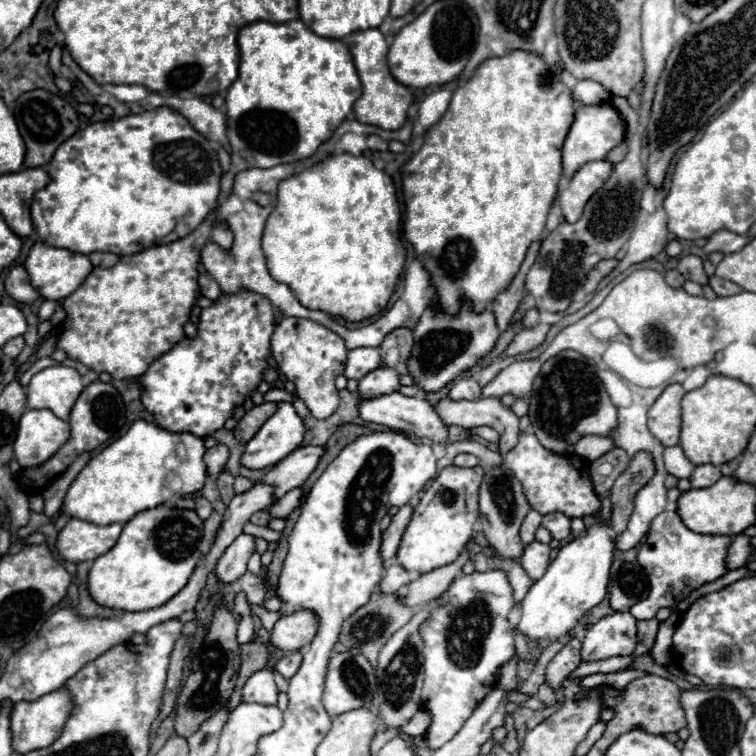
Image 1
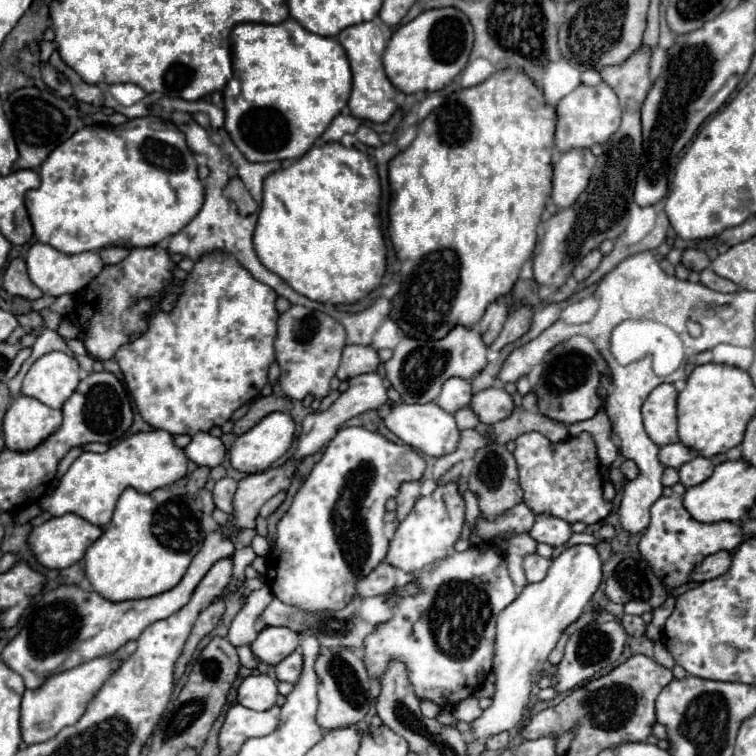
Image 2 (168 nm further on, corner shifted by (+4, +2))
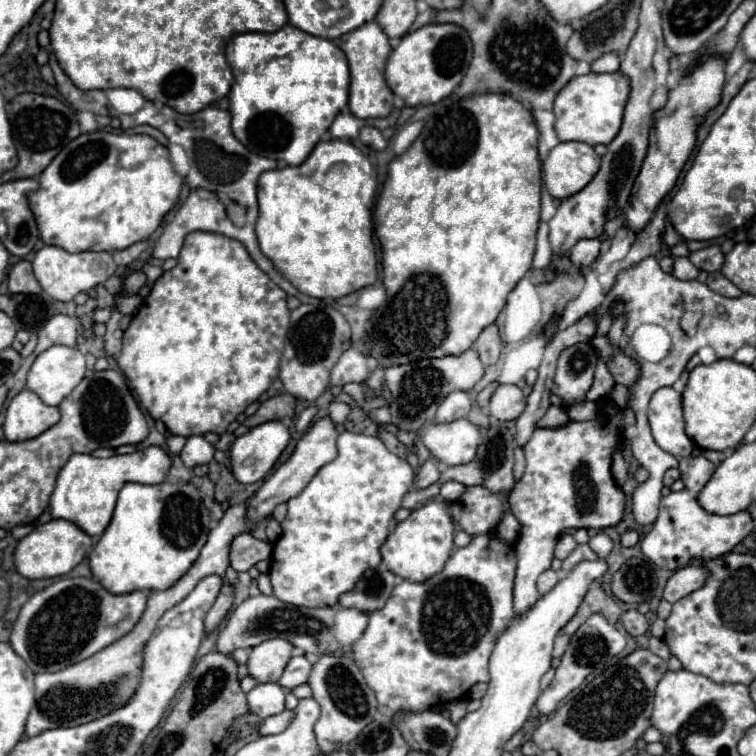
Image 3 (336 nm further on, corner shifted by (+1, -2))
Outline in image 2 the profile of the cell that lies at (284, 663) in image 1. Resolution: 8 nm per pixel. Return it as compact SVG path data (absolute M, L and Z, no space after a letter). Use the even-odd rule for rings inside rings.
M292 652L280 664L276 664L276 678L282 682L296 682L302 674L302 654Z

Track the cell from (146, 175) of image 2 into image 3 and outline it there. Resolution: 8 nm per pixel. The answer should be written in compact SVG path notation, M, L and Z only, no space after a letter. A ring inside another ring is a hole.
M89 132L89 134L81 134L79 138L75 138L73 142L69 142L47 166L47 170L43 170L43 174L39 176L39 190L35 194L29 194L29 206L31 212L35 214L35 222L39 228L39 236L45 244L53 244L59 246L67 252L115 252L115 250L123 250L129 248L137 242L147 240L165 220L165 216L173 210L173 206L179 202L181 196L181 188L183 188L183 178L175 172L171 160L169 160L169 148L159 144L155 138L151 138L149 134L111 134L111 132Z

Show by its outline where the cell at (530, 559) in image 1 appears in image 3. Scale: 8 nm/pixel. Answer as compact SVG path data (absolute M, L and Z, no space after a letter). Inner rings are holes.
M545 570L545 572L537 578L537 590L539 590L539 594L545 594L547 590L551 590L557 580L559 580L559 574L557 574L555 570Z

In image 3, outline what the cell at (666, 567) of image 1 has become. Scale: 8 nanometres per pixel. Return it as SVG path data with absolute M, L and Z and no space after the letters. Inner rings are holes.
M689 490L671 492L669 496L661 498L659 504L659 516L651 528L651 532L639 542L643 554L655 562L663 570L681 570L691 564L691 560L699 560L701 564L721 558L729 554L739 542L745 540L745 536L753 530L753 520L749 512L739 512L733 516L715 516L707 514L695 494L689 494Z

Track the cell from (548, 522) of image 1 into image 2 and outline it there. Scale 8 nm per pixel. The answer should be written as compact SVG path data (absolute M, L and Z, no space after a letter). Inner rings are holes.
M536 516L536 524L530 530L530 536L536 542L544 542L544 544L556 548L556 546L562 546L568 542L568 538L572 536L572 530L570 530L570 524L560 518Z

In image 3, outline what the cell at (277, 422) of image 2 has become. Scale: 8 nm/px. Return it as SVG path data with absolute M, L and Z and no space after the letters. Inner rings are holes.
M275 420L259 424L239 436L229 450L233 476L243 484L263 480L289 444L289 438L287 426Z

